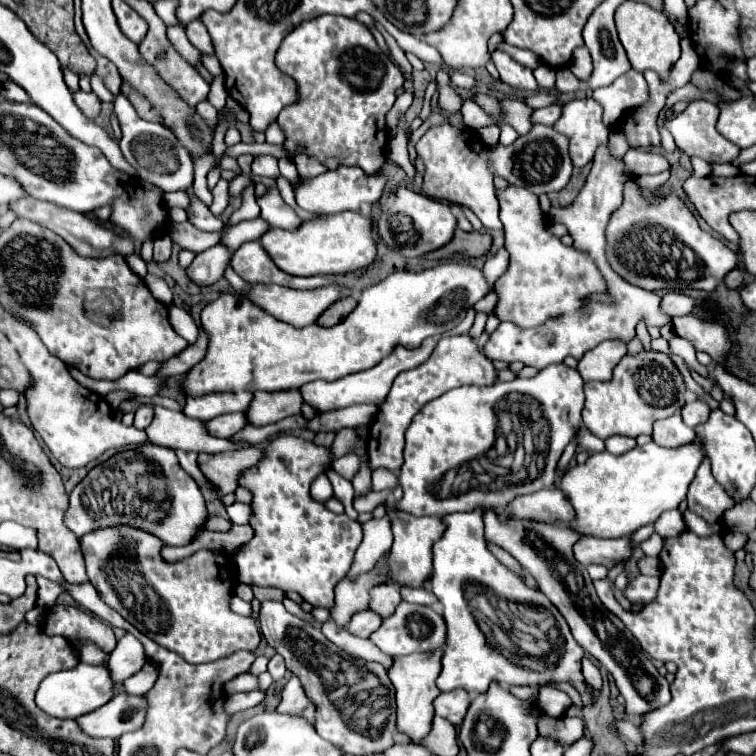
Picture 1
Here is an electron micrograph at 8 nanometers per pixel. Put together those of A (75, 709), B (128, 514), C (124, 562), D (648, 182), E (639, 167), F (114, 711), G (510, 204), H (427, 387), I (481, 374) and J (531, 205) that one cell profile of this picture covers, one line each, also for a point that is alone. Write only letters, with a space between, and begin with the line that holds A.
A
B
C
D
E
F
G J
H I

